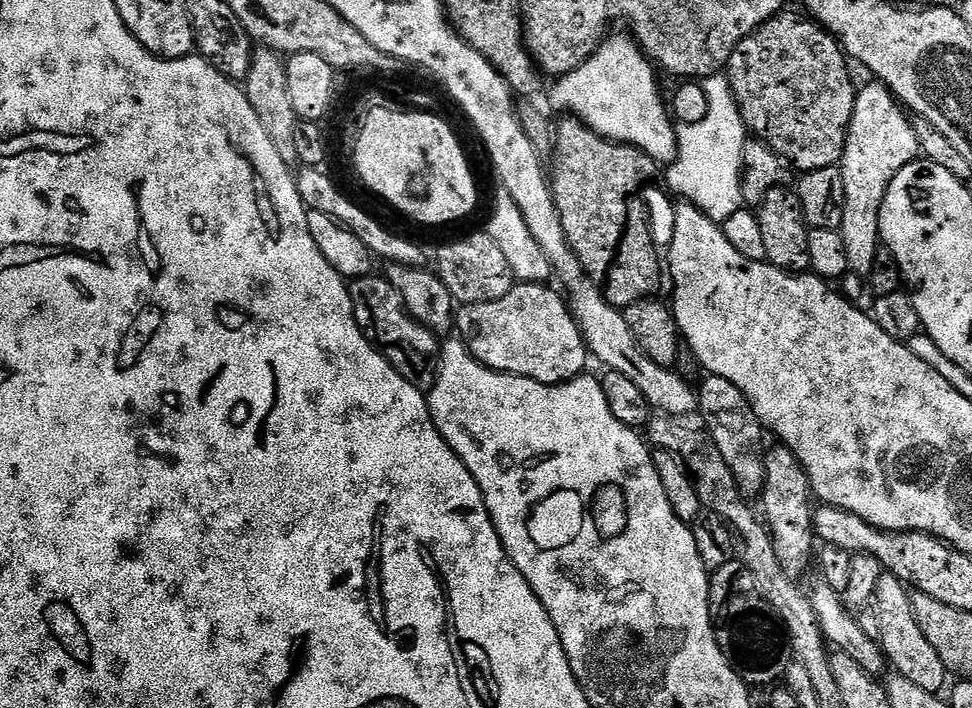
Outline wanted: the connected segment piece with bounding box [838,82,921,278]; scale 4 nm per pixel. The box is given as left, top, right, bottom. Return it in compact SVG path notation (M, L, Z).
M873 83L872 112L861 111L853 116L851 131L844 147L844 157L838 165L842 174L842 186L846 186L846 210L842 210L842 242L846 242L846 258L849 269L861 278L871 277L874 270L875 256L882 248L880 238L880 211L886 198L886 190L898 172L917 159L921 151L919 139L913 132L913 121L906 115L901 103L884 84Z

